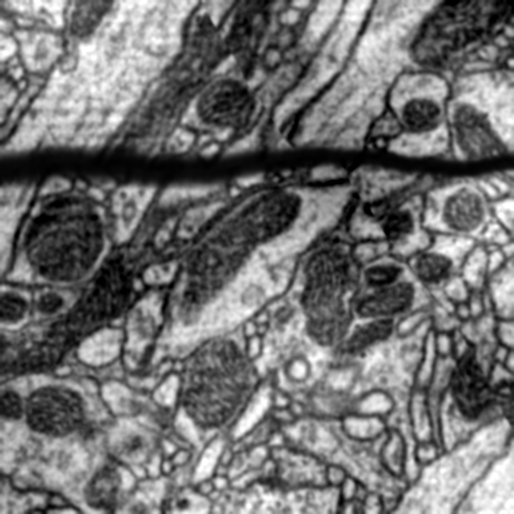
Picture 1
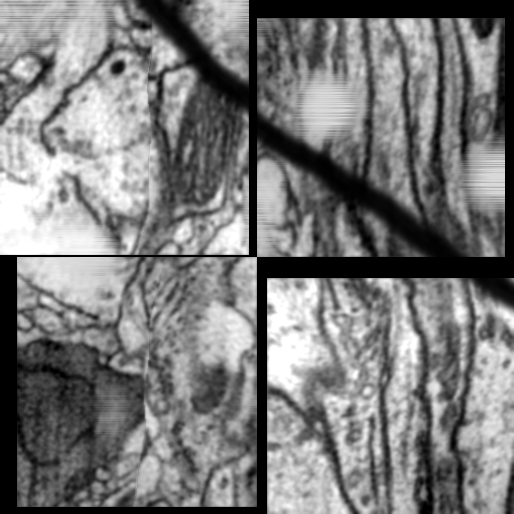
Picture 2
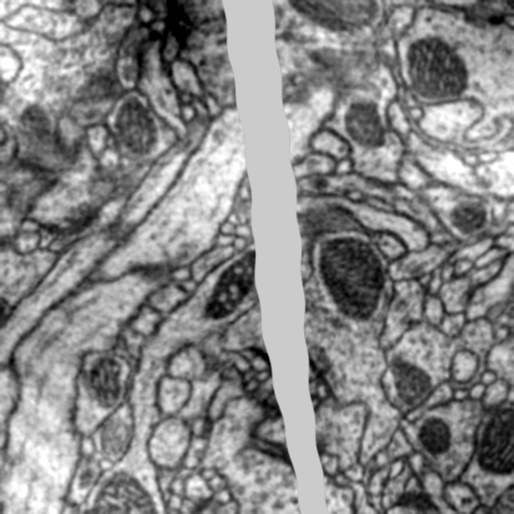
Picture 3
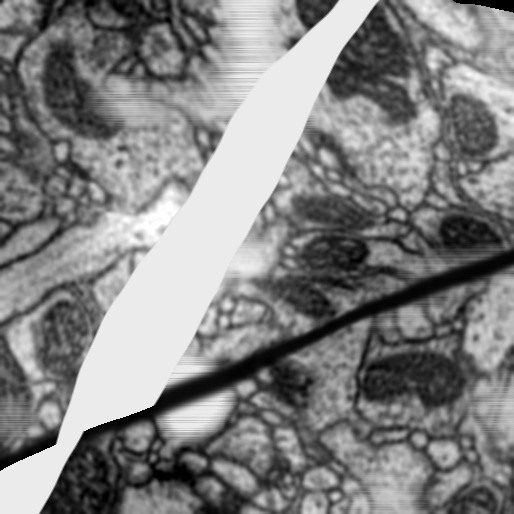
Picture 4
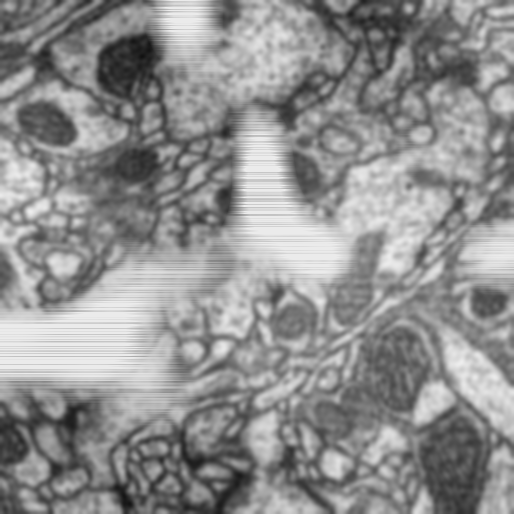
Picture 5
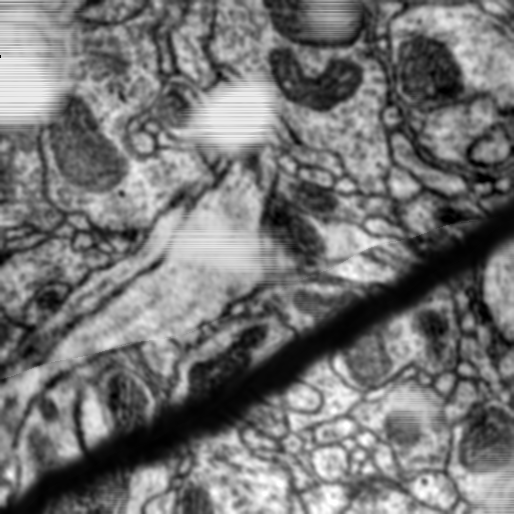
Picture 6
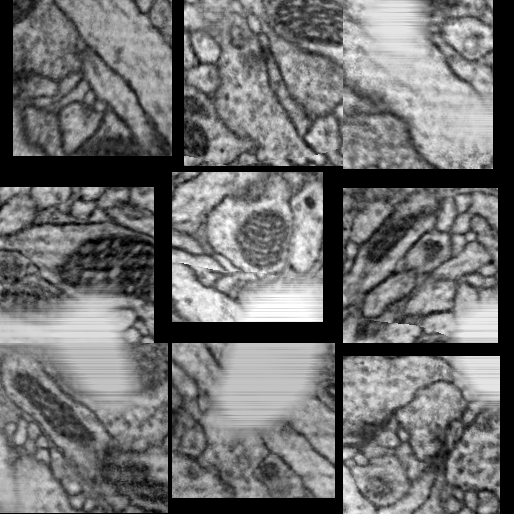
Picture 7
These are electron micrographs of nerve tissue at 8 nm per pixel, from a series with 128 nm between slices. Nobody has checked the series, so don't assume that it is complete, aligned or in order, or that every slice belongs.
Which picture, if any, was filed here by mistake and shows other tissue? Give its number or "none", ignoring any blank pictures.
2

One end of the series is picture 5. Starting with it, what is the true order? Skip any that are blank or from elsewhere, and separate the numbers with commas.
5, 4, 6, 3, 7, 1

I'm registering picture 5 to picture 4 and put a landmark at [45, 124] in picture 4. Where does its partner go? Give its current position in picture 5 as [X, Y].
[488, 187]

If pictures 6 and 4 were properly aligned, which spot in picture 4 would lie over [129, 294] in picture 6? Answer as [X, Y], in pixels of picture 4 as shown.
[64, 239]

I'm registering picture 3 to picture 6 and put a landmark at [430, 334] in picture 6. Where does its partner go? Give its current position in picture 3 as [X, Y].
[461, 358]

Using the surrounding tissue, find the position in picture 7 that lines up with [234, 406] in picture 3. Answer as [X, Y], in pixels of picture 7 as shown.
[386, 481]

